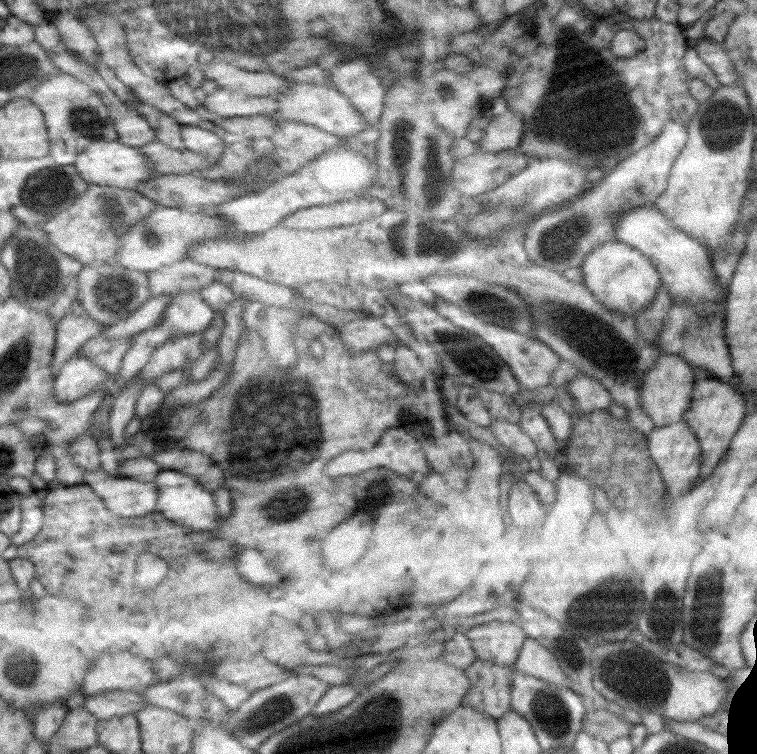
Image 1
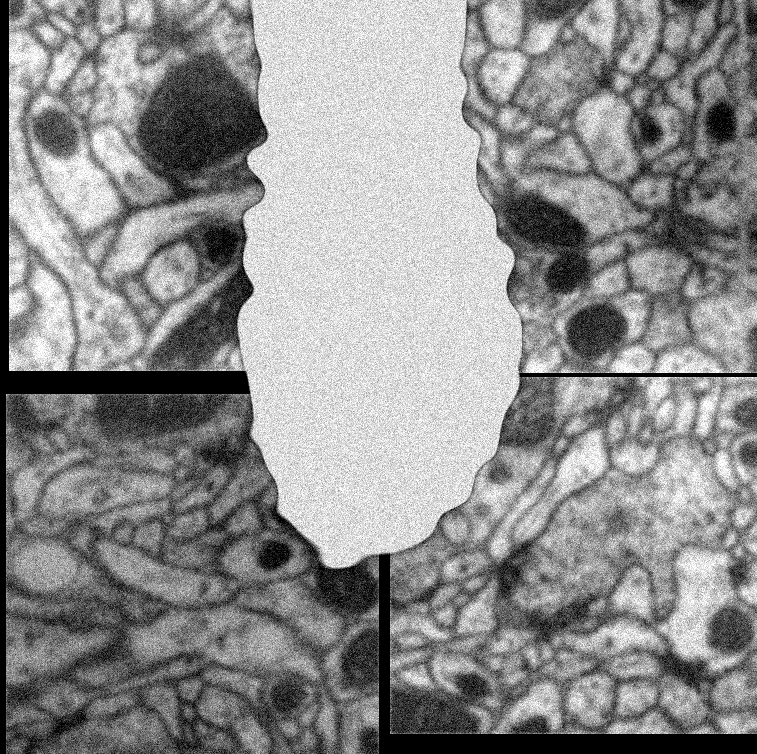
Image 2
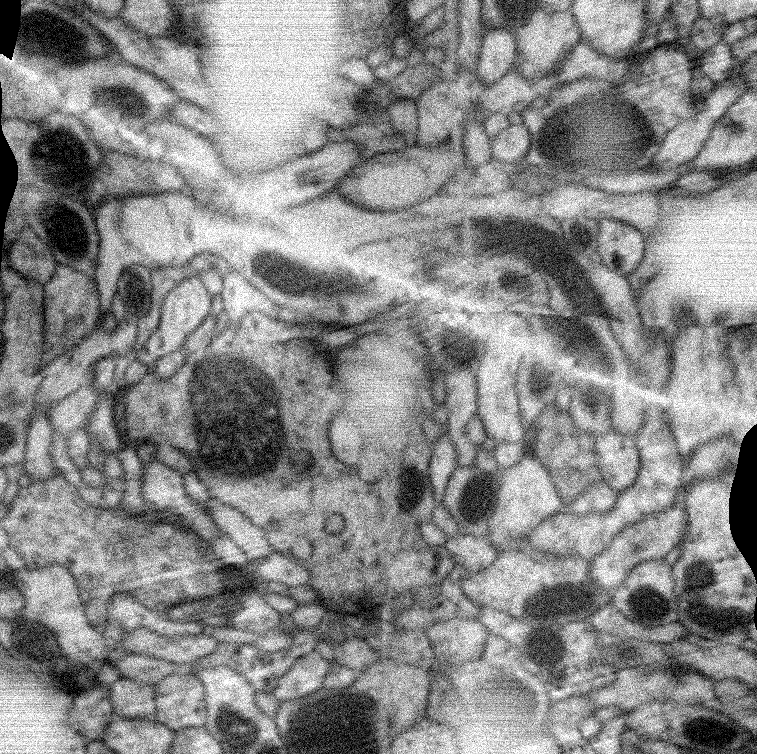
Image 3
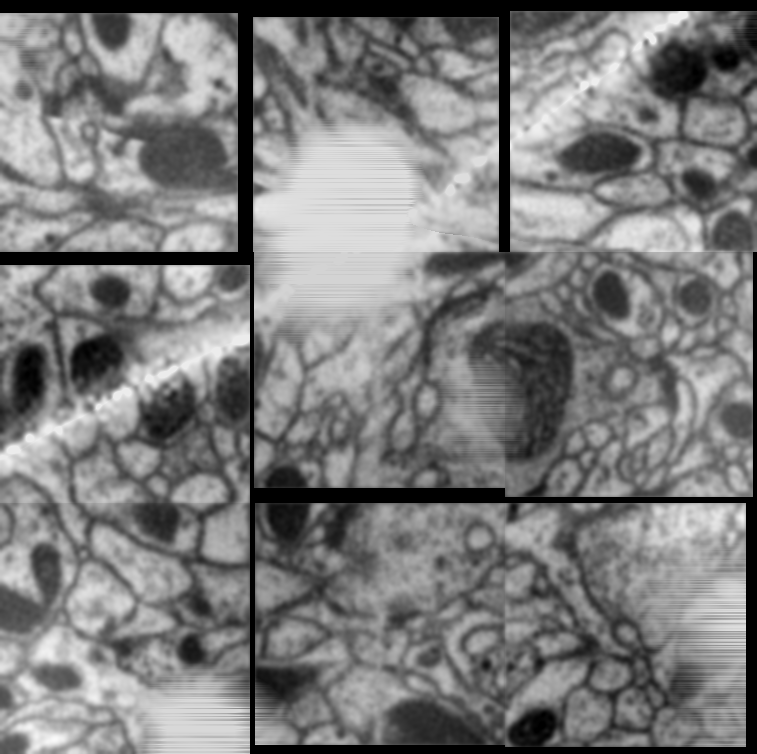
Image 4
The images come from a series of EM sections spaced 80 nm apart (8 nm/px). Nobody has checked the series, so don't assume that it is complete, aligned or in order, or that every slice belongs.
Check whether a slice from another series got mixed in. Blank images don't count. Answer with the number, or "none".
none

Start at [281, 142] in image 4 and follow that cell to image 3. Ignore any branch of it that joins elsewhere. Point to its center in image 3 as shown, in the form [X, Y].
[511, 146]

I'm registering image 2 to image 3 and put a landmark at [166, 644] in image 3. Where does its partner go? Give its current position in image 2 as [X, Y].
[596, 639]

